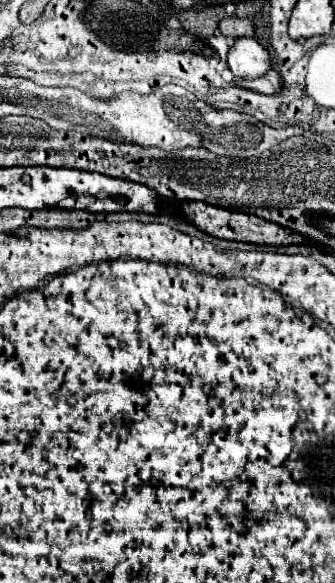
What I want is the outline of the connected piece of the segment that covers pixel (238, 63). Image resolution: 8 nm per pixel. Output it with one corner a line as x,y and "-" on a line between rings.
242,36
234,40
234,46
228,52
228,68
238,78
260,78
272,64
264,46
254,38

